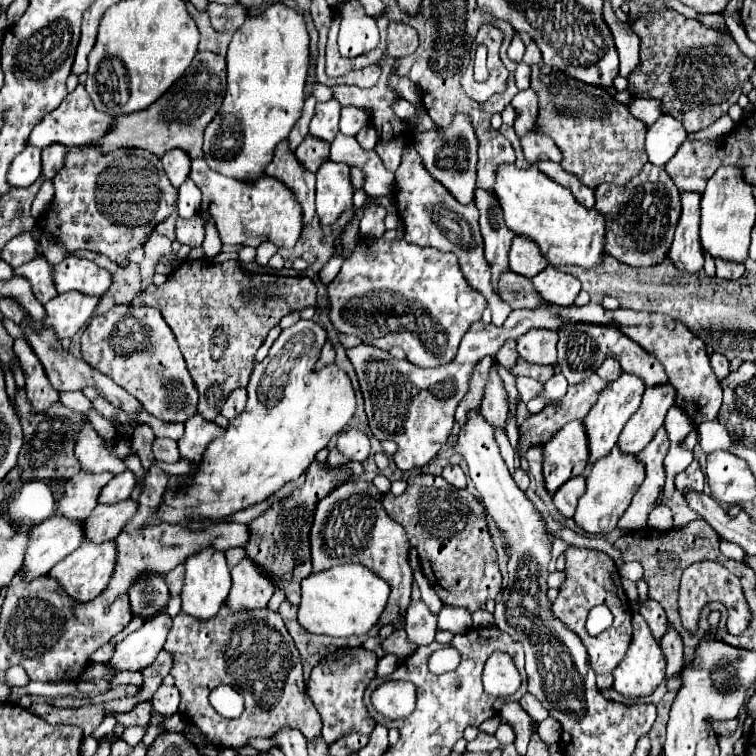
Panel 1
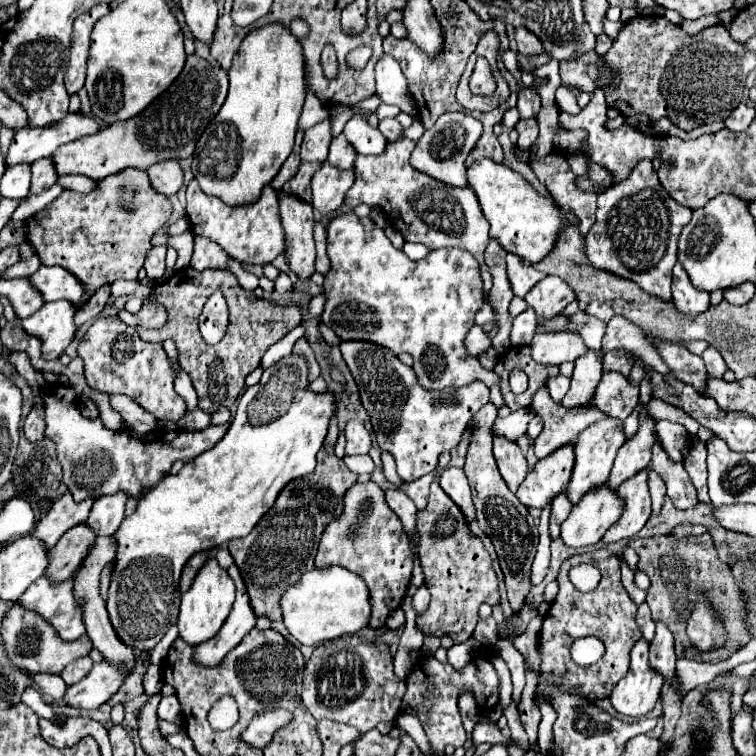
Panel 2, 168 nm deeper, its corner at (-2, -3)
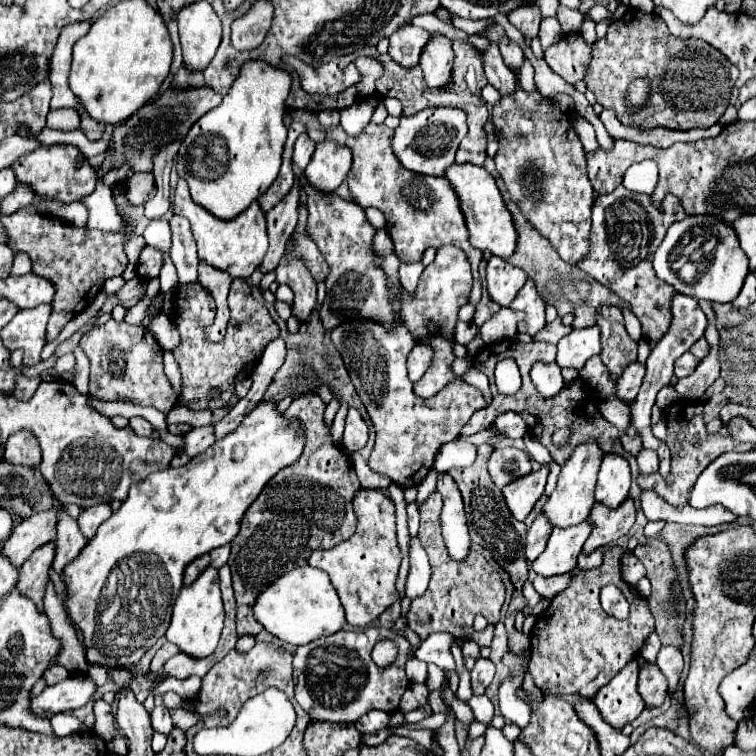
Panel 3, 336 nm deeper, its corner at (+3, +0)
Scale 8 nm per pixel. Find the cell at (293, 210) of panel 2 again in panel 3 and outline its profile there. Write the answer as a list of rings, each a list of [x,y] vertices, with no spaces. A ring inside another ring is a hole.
[[[289,236],[287,248],[283,252],[283,260],[275,270],[277,282],[287,284],[295,292],[293,314],[301,322],[307,322],[317,302],[317,288],[315,288],[315,280],[311,280],[311,272],[307,272],[307,266],[303,266],[303,260],[295,260],[295,256],[291,256],[291,248],[295,248],[293,236]]]

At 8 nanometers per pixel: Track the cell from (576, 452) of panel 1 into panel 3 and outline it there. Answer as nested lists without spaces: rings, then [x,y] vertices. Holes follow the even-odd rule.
[[[543,464],[537,472],[531,472],[503,488],[507,506],[517,520],[525,520],[527,514],[533,510],[535,502],[541,498],[545,490],[547,476],[549,476],[549,466]]]

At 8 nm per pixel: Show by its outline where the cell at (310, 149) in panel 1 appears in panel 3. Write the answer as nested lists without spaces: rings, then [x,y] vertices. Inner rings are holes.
[[[295,178],[291,192],[267,212],[267,234],[269,234],[269,250],[261,262],[261,272],[271,272],[277,268],[281,254],[285,250],[287,238],[293,234],[297,224],[297,210],[299,210],[299,192],[301,182]]]

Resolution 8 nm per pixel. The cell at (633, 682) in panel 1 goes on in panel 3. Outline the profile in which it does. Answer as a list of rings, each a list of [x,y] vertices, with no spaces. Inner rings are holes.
[[[633,658],[593,698],[603,720],[609,722],[613,728],[625,726],[645,710],[643,696],[639,696],[637,690],[637,678],[639,678],[639,662],[637,658]]]

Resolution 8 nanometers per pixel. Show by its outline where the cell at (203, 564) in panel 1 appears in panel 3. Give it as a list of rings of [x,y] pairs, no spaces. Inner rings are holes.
[[[209,566],[191,586],[185,586],[173,606],[173,618],[167,628],[165,638],[173,644],[179,646],[181,652],[193,656],[193,658],[205,658],[213,654],[217,648],[221,630],[223,630],[223,600],[221,600],[221,590],[219,590],[219,578],[217,578],[217,568]]]

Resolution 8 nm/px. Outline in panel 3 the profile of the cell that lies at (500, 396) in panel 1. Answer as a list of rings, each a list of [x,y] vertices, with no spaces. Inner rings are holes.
[[[515,446],[495,448],[489,458],[489,474],[499,488],[505,488],[513,480],[517,480],[529,472],[531,472],[529,456]]]

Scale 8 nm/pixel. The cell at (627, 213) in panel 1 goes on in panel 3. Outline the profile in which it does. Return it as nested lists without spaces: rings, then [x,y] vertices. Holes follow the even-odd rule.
[[[625,186],[615,188],[611,194],[597,196],[597,200],[593,204],[593,226],[591,226],[591,236],[589,236],[591,252],[587,252],[587,256],[583,260],[579,260],[579,268],[583,272],[587,272],[591,278],[609,286],[617,296],[621,296],[623,300],[627,300],[633,306],[633,314],[641,320],[643,336],[651,342],[659,342],[661,336],[669,328],[669,322],[671,322],[669,306],[671,306],[671,298],[675,292],[675,288],[671,288],[671,284],[667,284],[655,276],[651,260],[653,260],[655,248],[659,248],[659,244],[663,242],[663,236],[665,236],[669,224],[683,220],[683,218],[685,218],[685,210],[683,210],[679,198],[669,196],[661,202],[661,206],[655,206],[649,194],[631,192]]]

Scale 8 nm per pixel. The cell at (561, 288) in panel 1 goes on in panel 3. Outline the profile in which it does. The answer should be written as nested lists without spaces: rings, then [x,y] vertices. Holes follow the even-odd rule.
[[[529,278],[525,282],[525,286],[521,288],[521,292],[517,294],[517,298],[511,302],[513,310],[523,310],[525,312],[525,320],[521,320],[517,324],[517,330],[529,336],[535,336],[543,326],[545,326],[545,300],[541,300],[535,282]]]

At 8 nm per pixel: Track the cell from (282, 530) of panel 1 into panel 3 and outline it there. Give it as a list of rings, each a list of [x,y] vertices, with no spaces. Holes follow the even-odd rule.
[[[309,392],[307,396],[295,398],[293,404],[287,408],[285,414],[289,418],[299,418],[307,430],[307,444],[305,444],[303,456],[295,464],[283,468],[277,476],[273,476],[269,480],[269,484],[263,488],[259,498],[245,512],[243,520],[241,520],[241,532],[231,542],[231,556],[229,556],[227,564],[233,574],[233,590],[235,590],[235,600],[237,600],[237,634],[239,636],[241,634],[255,636],[263,630],[263,624],[259,624],[253,616],[253,604],[255,604],[259,592],[263,592],[263,588],[267,588],[267,584],[275,582],[279,576],[283,576],[295,568],[305,566],[307,558],[313,550],[333,548],[335,544],[347,540],[355,532],[351,500],[353,500],[353,494],[361,486],[355,476],[353,462],[331,440],[329,428],[323,420],[325,408],[327,408],[325,402],[313,392]]]

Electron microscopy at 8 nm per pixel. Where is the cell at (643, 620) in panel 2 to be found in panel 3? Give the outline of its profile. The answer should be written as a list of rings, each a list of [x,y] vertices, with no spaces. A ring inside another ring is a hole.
[[[653,632],[653,634],[645,640],[645,644],[643,644],[643,648],[641,648],[639,654],[641,654],[641,658],[645,658],[645,660],[649,660],[649,662],[655,662],[659,648],[661,648],[661,642],[659,642],[657,634]]]

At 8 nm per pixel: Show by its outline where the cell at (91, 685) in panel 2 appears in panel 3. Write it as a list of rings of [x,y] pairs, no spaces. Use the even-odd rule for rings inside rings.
[[[71,676],[55,686],[47,686],[39,696],[35,696],[31,700],[31,710],[41,718],[51,718],[53,714],[75,710],[93,702],[95,692],[97,684],[91,680],[91,676]]]

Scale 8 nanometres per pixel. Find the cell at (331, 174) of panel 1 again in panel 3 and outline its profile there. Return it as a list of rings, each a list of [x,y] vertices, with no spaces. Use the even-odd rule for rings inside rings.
[[[333,140],[319,142],[315,154],[305,168],[307,182],[319,192],[335,192],[351,170],[351,152],[347,146],[339,146]]]

